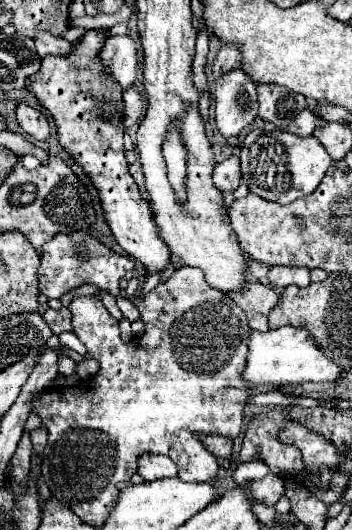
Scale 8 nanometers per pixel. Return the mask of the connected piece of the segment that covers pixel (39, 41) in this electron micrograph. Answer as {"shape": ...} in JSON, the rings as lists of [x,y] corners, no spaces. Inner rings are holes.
{"shape":[[[37,30],[37,38],[33,38],[33,40],[35,40],[37,54],[41,54],[41,56],[45,56],[45,54],[67,54],[71,50],[69,42],[65,42],[59,36],[53,36],[49,32]]]}

